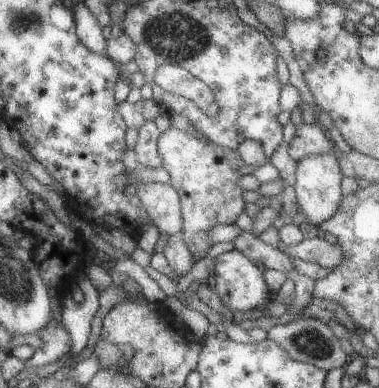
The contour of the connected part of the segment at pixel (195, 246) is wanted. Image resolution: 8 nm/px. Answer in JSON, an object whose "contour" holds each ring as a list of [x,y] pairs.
{"contour":[[[169,126],[159,139],[159,151],[163,156],[164,169],[170,174],[170,184],[175,186],[175,189],[178,189],[182,195],[184,223],[181,234],[183,241],[187,243],[189,253],[200,260],[205,257],[207,250],[213,245],[208,232],[216,225],[233,225],[247,203],[242,199],[242,193],[245,191],[237,184],[241,177],[237,173],[237,169],[242,167],[244,163],[236,149],[227,149],[221,145],[215,145],[214,142],[206,139],[205,135],[200,135],[199,131],[197,131],[197,134],[197,136],[189,135],[183,130]]]}

